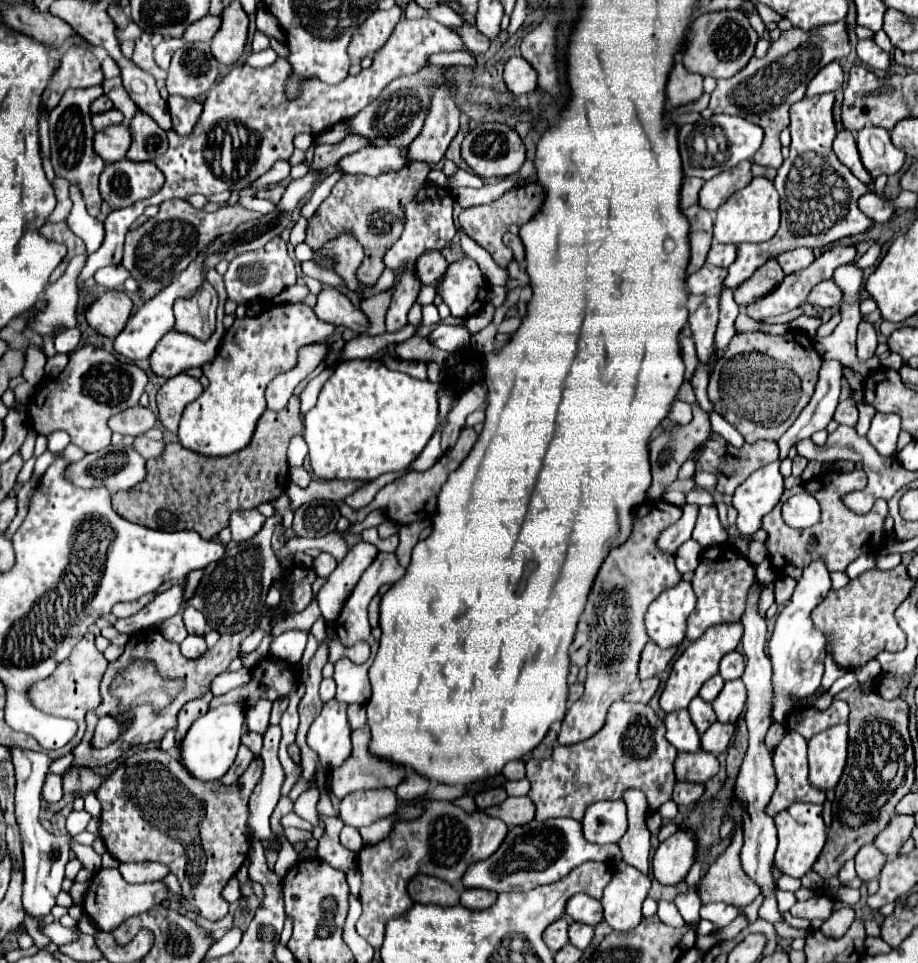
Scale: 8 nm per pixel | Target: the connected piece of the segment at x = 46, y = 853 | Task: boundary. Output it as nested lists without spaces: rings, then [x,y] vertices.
[[[12,748],[12,764],[16,768],[16,820],[20,826],[22,834],[22,846],[24,846],[24,910],[32,916],[40,914],[50,914],[52,906],[56,904],[56,896],[62,890],[62,880],[64,880],[64,866],[68,864],[70,858],[70,842],[82,842],[84,834],[74,836],[54,836],[38,820],[40,812],[40,792],[44,784],[44,776],[50,768],[50,762],[44,754],[40,752],[30,752],[30,750],[18,750]]]

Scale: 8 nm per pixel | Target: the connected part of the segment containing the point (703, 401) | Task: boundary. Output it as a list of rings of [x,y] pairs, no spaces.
[[[698,364],[698,370],[692,378],[692,388],[694,388],[694,394],[696,394],[696,400],[700,404],[700,408],[704,408],[704,412],[712,412],[714,408],[708,404],[708,396],[706,396],[706,386],[708,386],[708,366],[704,364]]]

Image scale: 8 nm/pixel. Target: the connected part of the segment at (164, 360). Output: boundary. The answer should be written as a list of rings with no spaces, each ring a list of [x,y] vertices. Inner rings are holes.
[[[212,268],[208,272],[208,282],[214,286],[214,290],[218,292],[218,298],[220,298],[220,304],[218,304],[218,322],[216,322],[216,332],[214,336],[208,340],[208,342],[200,342],[200,340],[194,340],[194,336],[186,336],[184,332],[178,332],[178,330],[170,330],[166,332],[166,336],[162,336],[162,340],[156,344],[152,356],[150,356],[150,368],[156,376],[162,376],[162,378],[174,378],[176,374],[182,374],[184,370],[188,368],[194,368],[194,366],[204,366],[208,364],[210,360],[214,360],[216,352],[218,352],[218,346],[220,346],[220,340],[224,336],[224,326],[222,326],[222,318],[224,318],[224,302],[226,302],[226,290],[224,290],[224,282],[222,282],[222,276]]]

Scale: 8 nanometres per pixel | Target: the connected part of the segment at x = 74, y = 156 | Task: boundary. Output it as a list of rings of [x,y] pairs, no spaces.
[[[100,86],[84,88],[84,90],[68,90],[60,104],[48,114],[48,124],[50,124],[50,148],[52,148],[52,166],[56,176],[66,178],[70,184],[78,184],[82,188],[82,194],[86,198],[86,208],[90,216],[100,214],[102,198],[98,192],[98,176],[104,170],[104,160],[96,156],[92,148],[92,138],[94,138],[94,126],[92,126],[92,112],[90,104],[102,96]]]

